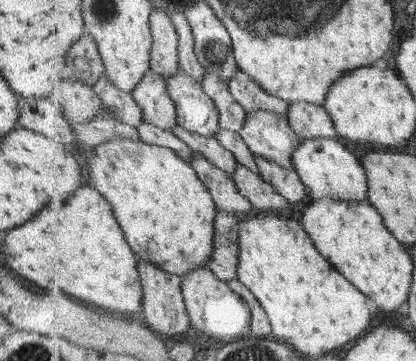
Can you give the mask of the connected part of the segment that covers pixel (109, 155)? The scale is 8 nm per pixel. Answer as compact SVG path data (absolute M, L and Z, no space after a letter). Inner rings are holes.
M122 137L103 142L94 147L93 153L84 155L93 155L89 165L95 189L99 189L110 201L119 225L139 260L154 263L181 277L191 270L207 267L214 254L215 220L219 209L191 162L184 160L174 149Z

